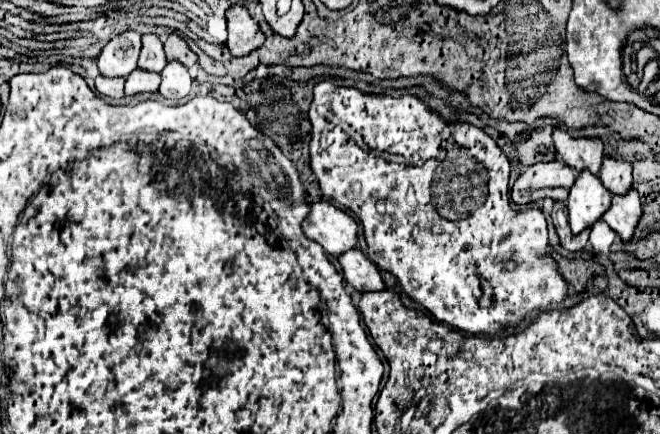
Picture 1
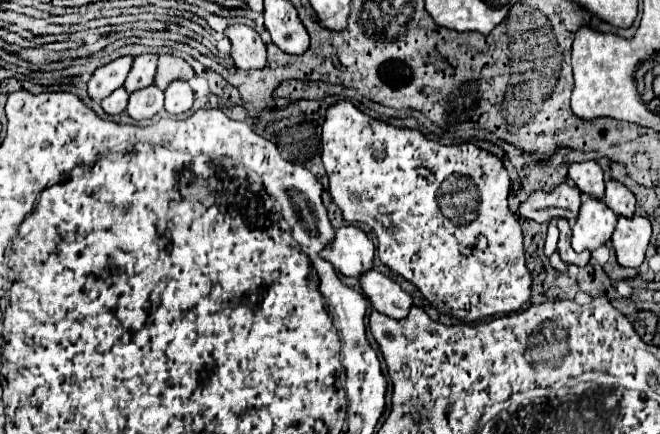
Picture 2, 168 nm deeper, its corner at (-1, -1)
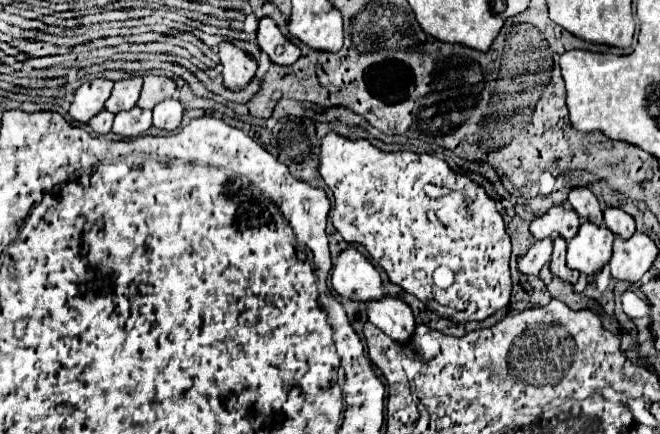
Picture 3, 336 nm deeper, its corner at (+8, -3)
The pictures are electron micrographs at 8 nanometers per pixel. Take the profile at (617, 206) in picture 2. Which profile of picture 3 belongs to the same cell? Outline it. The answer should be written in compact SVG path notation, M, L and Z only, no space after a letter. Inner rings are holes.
M605 206L603 220L605 220L605 226L613 234L619 234L621 238L629 238L635 232L635 220L625 210L621 210L617 206Z

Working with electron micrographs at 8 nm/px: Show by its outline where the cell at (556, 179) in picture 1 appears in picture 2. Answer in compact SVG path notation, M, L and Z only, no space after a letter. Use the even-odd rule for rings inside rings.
M564 182L550 194L546 194L544 190L536 190L534 194L530 194L528 200L520 204L520 214L538 224L550 222L552 218L564 218L574 222L580 202L582 194L574 186Z

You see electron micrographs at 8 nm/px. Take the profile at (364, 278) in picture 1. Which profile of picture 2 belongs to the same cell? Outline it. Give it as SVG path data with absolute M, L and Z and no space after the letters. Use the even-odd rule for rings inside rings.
M370 270L360 276L360 286L368 296L372 308L380 314L386 314L396 320L404 320L412 308L412 296L406 294L394 280L388 276Z

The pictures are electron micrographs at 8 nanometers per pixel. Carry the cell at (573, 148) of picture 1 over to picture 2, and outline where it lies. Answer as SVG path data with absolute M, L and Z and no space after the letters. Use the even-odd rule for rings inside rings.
M580 162L572 164L568 170L570 182L582 192L592 198L604 198L604 176L602 168L596 162Z

